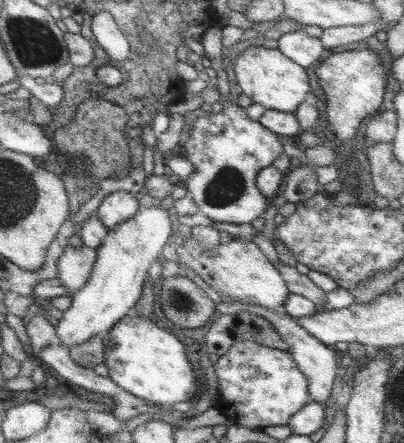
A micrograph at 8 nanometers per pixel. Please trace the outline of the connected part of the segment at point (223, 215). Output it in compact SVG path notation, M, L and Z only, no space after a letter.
M213 26L207 29L200 41L217 74L222 112L198 117L194 126L190 125L190 137L180 144L180 156L194 166L190 177L184 180L184 187L196 203L197 211L215 223L250 224L252 220L263 216L268 207L268 200L256 184L258 171L272 166L284 152L284 145L276 133L262 126L259 121L250 119L244 109L230 99L231 86L222 65L222 28Z

